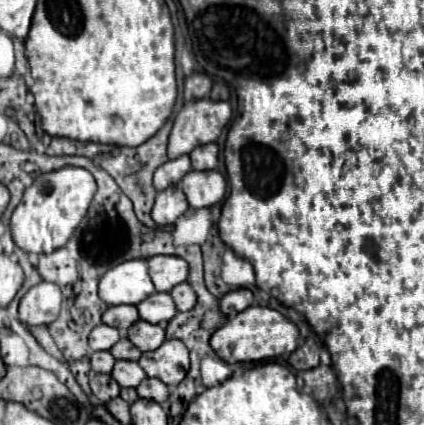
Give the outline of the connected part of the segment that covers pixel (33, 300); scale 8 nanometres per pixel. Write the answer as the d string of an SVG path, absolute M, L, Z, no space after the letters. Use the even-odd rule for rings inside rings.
M40 282L30 288L20 300L20 322L28 326L50 324L58 318L62 308L62 292L52 282Z

